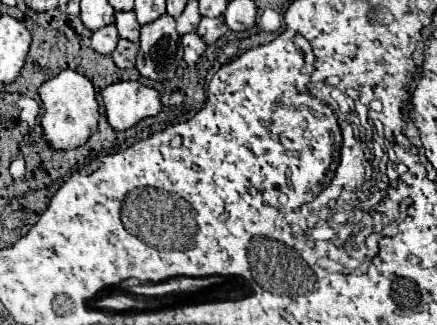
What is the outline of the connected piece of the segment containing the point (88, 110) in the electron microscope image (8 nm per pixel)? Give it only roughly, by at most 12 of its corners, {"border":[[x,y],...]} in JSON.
{"border":[[65,69],[39,87],[49,147],[97,131],[93,83]]}

